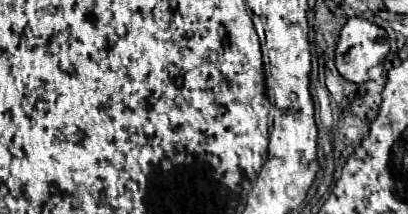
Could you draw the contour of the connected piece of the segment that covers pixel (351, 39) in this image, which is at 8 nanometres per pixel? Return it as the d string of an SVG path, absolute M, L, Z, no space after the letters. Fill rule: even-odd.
M352 17L340 31L336 69L352 83L366 83L370 67L382 63L388 51L388 33L382 27L362 17Z

